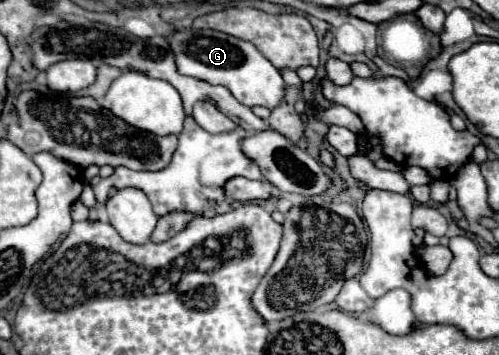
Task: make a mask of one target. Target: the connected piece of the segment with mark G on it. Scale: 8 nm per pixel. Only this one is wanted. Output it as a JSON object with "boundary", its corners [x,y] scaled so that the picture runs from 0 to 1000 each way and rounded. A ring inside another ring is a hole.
{"boundary":[[[351,85],[339,107],[343,146],[351,158],[351,180],[359,208],[383,214],[419,237],[451,242],[487,299],[531,299],[551,304],[571,265],[571,231],[551,186],[503,124],[491,113],[479,113],[463,96],[435,90],[435,85]],[[479,146],[483,146],[483,180],[479,180]]]}

